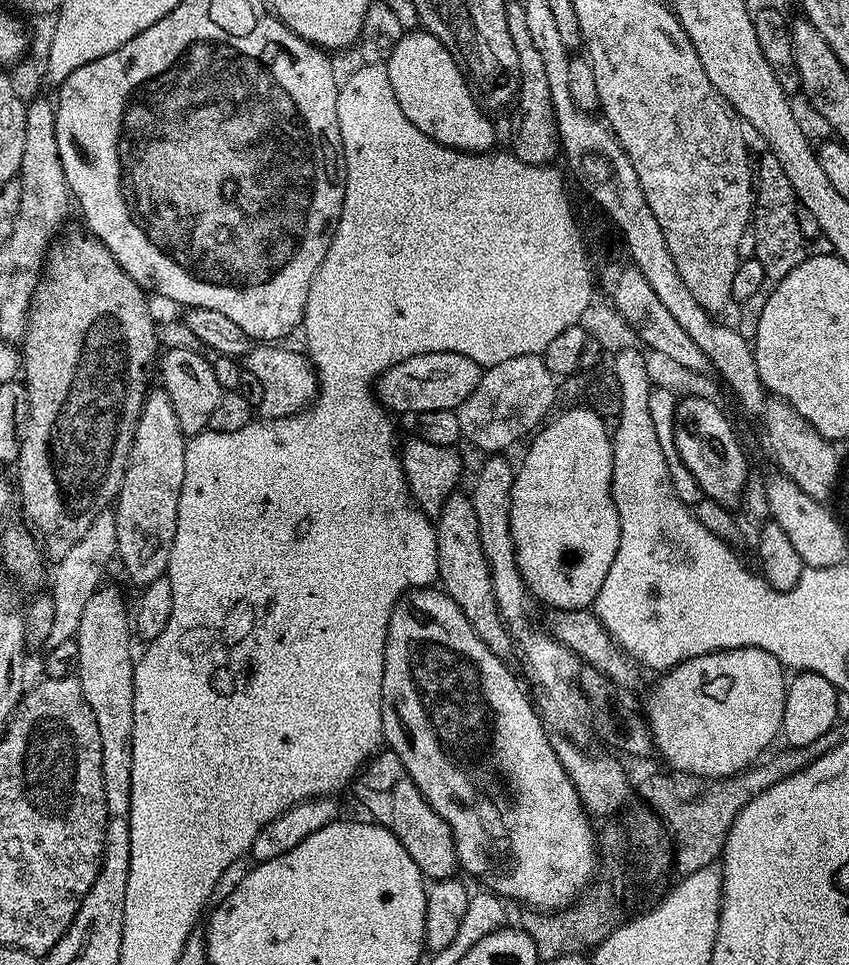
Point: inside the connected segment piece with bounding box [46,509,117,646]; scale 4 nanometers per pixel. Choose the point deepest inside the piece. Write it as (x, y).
(76, 578)

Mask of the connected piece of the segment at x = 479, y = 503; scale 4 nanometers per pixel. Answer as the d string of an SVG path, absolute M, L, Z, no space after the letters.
M500 454L488 458L476 476L476 489L470 492L472 509L476 512L476 521L480 527L480 541L484 557L488 560L488 569L492 572L492 593L501 609L520 608L530 593L524 586L524 580L516 565L516 551L512 545L512 535L508 529L508 511L510 510L510 490L514 479L513 465L508 465Z

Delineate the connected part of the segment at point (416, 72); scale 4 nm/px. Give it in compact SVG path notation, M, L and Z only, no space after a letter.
M427 30L405 31L400 41L388 55L386 67L390 86L394 89L394 98L398 98L398 106L402 114L422 134L426 134L434 142L445 144L447 148L459 148L462 152L487 152L493 147L496 132L487 120L485 109L476 103L475 96L462 70L456 65L455 58L446 50L443 42Z

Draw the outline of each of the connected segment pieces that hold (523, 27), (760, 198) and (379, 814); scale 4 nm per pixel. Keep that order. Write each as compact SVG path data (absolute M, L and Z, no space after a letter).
M515 6L508 9L508 25L514 38L514 46L518 50L518 66L520 67L520 129L516 132L516 148L514 155L527 164L547 166L555 156L561 155L560 130L556 125L554 106L550 98L550 84L546 82L546 62L542 62L542 54L532 41L532 34L528 29L528 20Z
M764 154L764 157L754 164L754 207L750 221L750 240L755 245L754 259L762 262L764 279L769 285L780 284L782 278L786 278L786 274L790 274L790 270L794 270L794 266L798 266L806 258L804 232L800 229L800 220L796 217L796 212L798 213L798 201L792 193L790 178L786 178L786 170L778 166L778 158Z
M387 755L384 758L377 757L369 763L363 775L355 781L357 798L368 807L367 815L375 823L390 830L390 834L394 834L394 838L398 838L398 842L406 846L406 854L414 858L414 866L418 866L425 878L429 881L453 879L458 872L458 861L452 831L447 822L432 809L422 790L418 790L395 755Z

